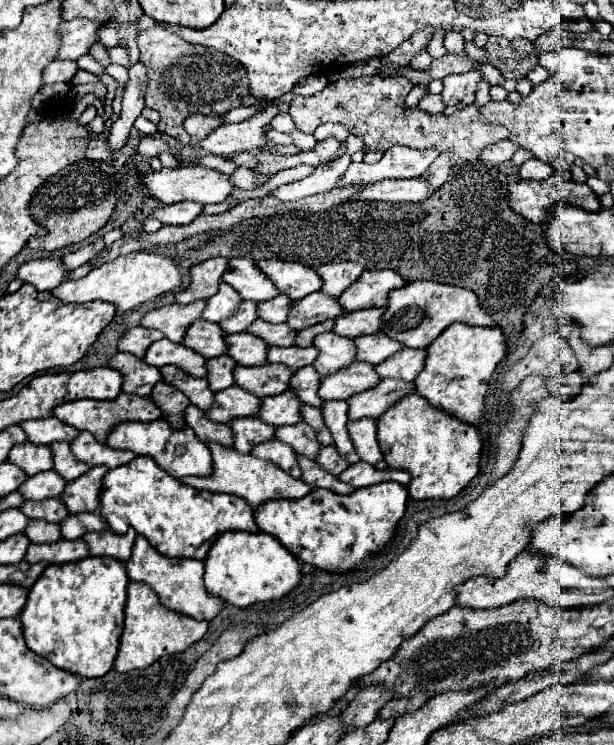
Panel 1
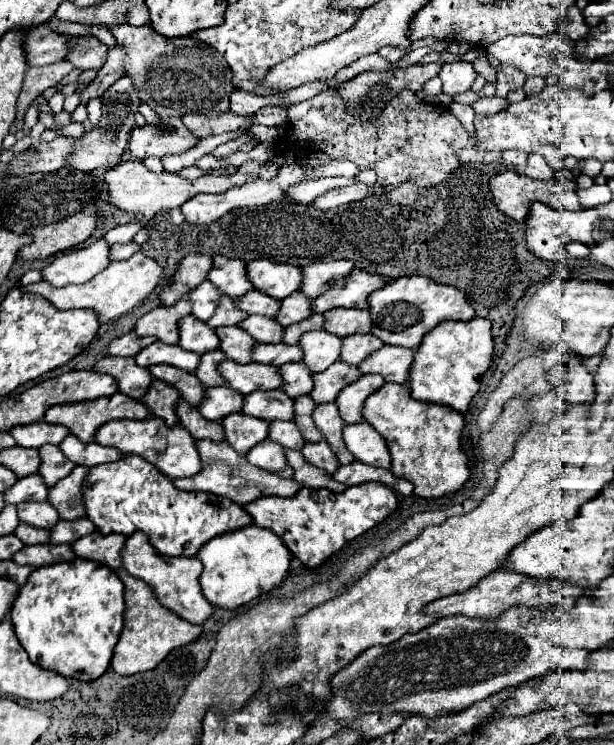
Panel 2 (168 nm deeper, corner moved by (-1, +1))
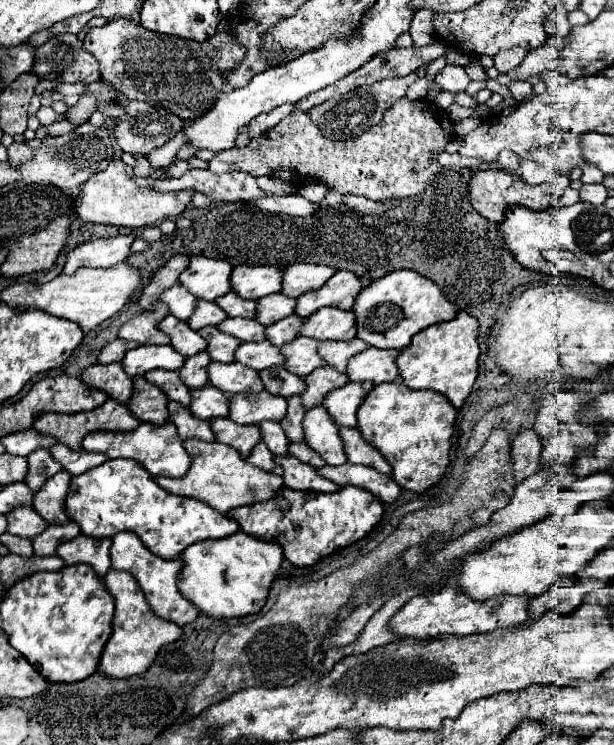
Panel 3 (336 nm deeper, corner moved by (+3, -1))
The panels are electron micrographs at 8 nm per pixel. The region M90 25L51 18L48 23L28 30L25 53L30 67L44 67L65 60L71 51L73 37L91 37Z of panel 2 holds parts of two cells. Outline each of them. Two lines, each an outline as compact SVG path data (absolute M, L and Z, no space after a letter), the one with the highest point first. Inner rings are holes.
M56 16L51 18L48 21L50 27L53 27L57 32L61 32L61 34L69 35L73 37L91 37L91 27L90 25L85 25L81 23L70 23L61 21L61 19L57 19Z
M48 23L28 30L25 53L30 67L44 67L65 60L71 51L72 37L61 34Z

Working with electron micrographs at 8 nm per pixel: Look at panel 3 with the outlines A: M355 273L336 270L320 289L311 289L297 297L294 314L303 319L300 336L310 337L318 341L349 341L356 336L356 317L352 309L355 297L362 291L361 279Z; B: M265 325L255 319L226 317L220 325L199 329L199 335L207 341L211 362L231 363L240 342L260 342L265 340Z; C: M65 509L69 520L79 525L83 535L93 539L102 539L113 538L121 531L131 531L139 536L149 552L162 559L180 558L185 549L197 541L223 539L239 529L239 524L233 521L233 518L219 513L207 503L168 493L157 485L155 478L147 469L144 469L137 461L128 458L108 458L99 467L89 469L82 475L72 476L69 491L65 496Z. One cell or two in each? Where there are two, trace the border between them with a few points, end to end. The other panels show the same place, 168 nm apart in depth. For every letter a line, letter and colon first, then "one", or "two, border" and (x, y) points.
A: two, border (351, 311), (333, 306), (325, 306), (303, 319)
B: two, border (216, 325), (223, 332), (231, 334), (239, 342)
C: one

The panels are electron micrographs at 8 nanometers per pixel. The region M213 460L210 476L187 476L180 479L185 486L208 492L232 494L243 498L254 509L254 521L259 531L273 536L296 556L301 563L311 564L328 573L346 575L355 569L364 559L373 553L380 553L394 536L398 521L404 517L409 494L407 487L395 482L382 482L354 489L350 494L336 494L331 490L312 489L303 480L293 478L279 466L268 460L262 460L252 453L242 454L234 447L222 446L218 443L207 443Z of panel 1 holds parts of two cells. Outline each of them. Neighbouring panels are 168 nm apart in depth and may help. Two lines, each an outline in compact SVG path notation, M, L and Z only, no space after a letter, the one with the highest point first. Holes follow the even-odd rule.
M207 443L213 460L213 470L210 476L195 477L187 476L180 479L185 486L191 486L198 490L208 492L232 494L243 498L250 504L252 509L258 508L263 502L274 499L303 498L311 490L303 480L293 478L288 472L284 472L279 466L268 460L262 460L252 453L242 454L234 447L222 446L218 443Z
M382 482L354 489L350 494L312 489L303 498L274 499L254 509L259 531L273 536L301 563L328 573L346 575L373 553L380 553L394 536L398 521L404 517L409 494L407 487Z

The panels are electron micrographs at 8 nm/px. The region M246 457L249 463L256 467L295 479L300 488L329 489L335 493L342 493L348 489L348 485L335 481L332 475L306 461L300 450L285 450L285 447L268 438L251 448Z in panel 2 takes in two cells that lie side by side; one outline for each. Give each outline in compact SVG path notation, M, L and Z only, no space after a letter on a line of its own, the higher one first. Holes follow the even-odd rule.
M267 438L251 448L246 453L246 457L249 463L256 465L256 467L286 478L293 478L294 469L289 466L285 452L285 447Z
M288 449L285 455L289 466L294 469L294 477L292 479L299 483L300 488L329 489L329 491L335 493L342 493L348 489L348 485L335 481L332 475L306 461L300 450Z

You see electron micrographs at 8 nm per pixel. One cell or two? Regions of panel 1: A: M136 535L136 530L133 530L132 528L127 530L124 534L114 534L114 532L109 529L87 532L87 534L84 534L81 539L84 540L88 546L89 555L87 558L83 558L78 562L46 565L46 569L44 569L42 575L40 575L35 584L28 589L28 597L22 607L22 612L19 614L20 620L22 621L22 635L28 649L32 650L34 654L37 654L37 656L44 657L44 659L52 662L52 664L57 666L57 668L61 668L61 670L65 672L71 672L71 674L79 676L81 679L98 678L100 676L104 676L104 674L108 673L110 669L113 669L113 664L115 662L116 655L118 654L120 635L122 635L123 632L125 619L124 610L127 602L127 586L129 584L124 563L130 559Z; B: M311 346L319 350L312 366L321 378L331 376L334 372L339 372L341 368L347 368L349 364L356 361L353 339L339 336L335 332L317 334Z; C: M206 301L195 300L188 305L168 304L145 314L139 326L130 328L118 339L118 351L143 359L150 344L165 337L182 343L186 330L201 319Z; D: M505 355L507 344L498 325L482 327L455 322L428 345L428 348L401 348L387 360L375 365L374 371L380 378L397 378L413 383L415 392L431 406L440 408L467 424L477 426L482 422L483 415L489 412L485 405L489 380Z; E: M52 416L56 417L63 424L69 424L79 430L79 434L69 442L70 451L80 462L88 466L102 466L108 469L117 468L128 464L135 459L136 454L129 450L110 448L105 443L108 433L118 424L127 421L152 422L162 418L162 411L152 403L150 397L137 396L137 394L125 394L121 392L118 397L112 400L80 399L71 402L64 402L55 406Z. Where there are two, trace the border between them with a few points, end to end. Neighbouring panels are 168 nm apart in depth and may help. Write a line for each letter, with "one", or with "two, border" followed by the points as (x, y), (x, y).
A: two, border (89, 555), (109, 556), (123, 563)
B: one
C: two, border (139, 325), (158, 329), (164, 336)
D: two, border (425, 348), (423, 368), (413, 382)
E: two, border (79, 432), (83, 430), (88, 431), (96, 440), (105, 443)

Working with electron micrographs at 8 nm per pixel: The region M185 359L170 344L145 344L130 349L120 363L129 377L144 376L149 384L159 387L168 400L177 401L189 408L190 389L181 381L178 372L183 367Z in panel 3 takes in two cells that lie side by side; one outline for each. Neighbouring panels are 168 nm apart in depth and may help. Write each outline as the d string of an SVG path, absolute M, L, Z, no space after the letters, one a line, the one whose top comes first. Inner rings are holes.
M141 345L130 349L120 361L129 377L144 376L154 369L181 370L185 357L166 345Z
M154 369L144 375L149 384L159 387L168 400L177 401L189 408L191 403L190 389L179 378L178 370Z

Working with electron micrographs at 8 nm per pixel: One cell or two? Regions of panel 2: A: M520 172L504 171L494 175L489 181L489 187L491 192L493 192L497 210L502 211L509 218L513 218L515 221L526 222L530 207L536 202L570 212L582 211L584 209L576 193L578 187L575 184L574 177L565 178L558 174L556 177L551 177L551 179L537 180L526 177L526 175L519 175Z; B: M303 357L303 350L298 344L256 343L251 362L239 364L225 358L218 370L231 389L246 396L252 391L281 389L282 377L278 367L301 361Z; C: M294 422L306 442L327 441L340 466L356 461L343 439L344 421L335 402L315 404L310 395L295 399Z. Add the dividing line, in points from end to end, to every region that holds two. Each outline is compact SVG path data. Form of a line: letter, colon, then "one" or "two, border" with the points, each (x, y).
A: one
B: two, border (252, 360), (272, 364), (277, 368)
C: two, border (316, 404), (311, 417), (324, 439)

